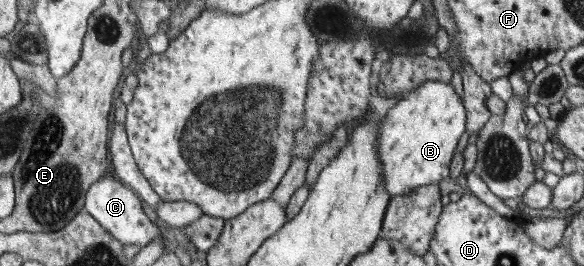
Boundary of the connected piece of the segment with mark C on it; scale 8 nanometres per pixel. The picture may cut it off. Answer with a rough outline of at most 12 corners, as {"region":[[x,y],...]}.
{"region":[[99,179],[86,210],[121,243],[145,247],[161,233],[138,195]]}

